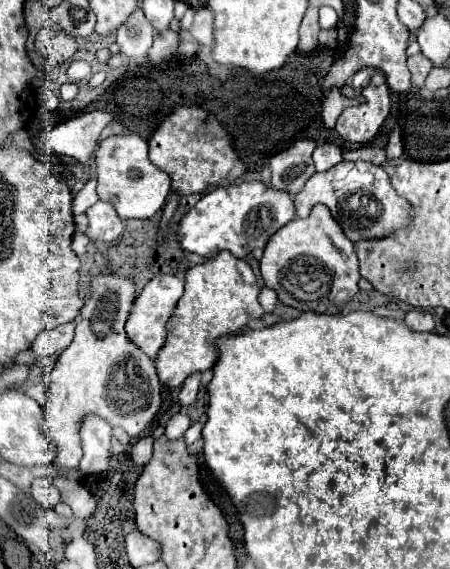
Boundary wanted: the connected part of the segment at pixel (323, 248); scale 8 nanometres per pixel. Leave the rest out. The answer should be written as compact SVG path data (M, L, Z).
M312 207L306 219L294 219L268 241L260 273L264 285L278 293L278 299L298 311L324 313L328 305L344 305L358 293L358 259L352 241L346 239L328 207Z

